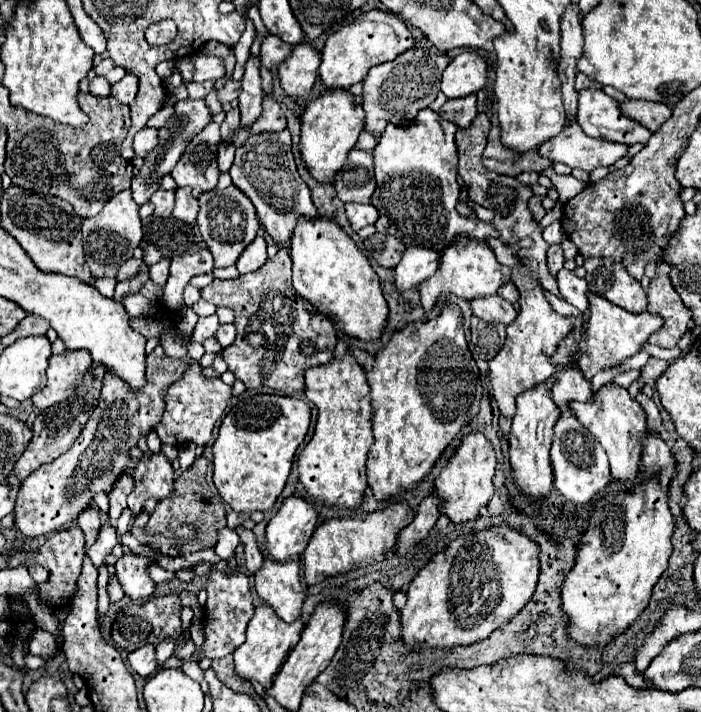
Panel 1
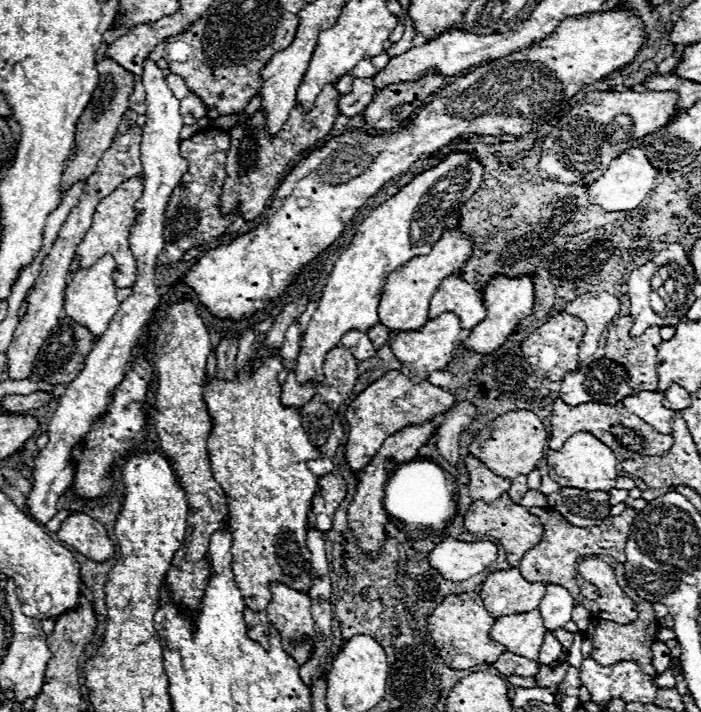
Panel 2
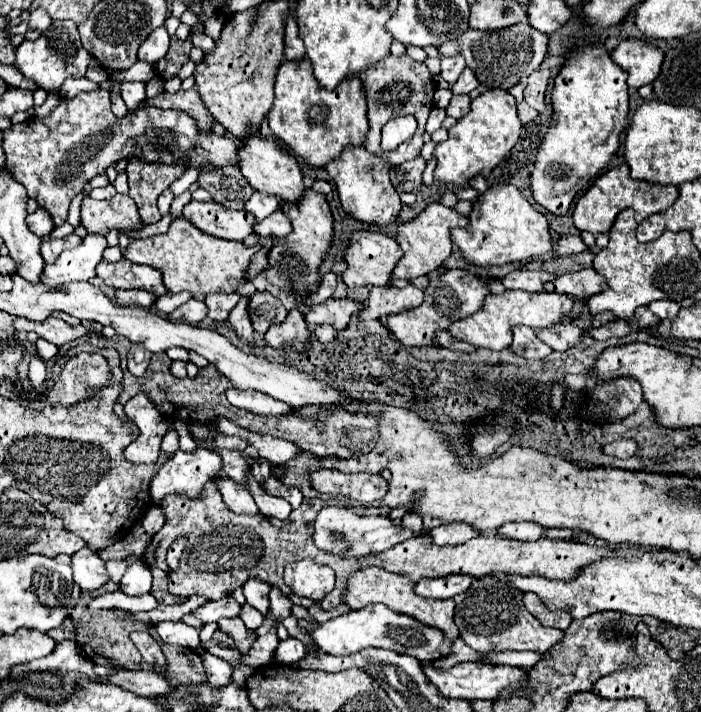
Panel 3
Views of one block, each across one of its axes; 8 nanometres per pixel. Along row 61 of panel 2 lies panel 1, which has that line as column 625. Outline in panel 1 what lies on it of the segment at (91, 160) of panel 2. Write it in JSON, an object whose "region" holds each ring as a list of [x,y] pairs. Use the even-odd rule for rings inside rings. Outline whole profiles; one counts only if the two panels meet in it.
{"region":[[[626,100],[620,104],[622,112],[640,124],[644,124],[650,132],[656,132],[666,120],[670,120],[672,110],[660,102],[646,102],[646,100]]]}

